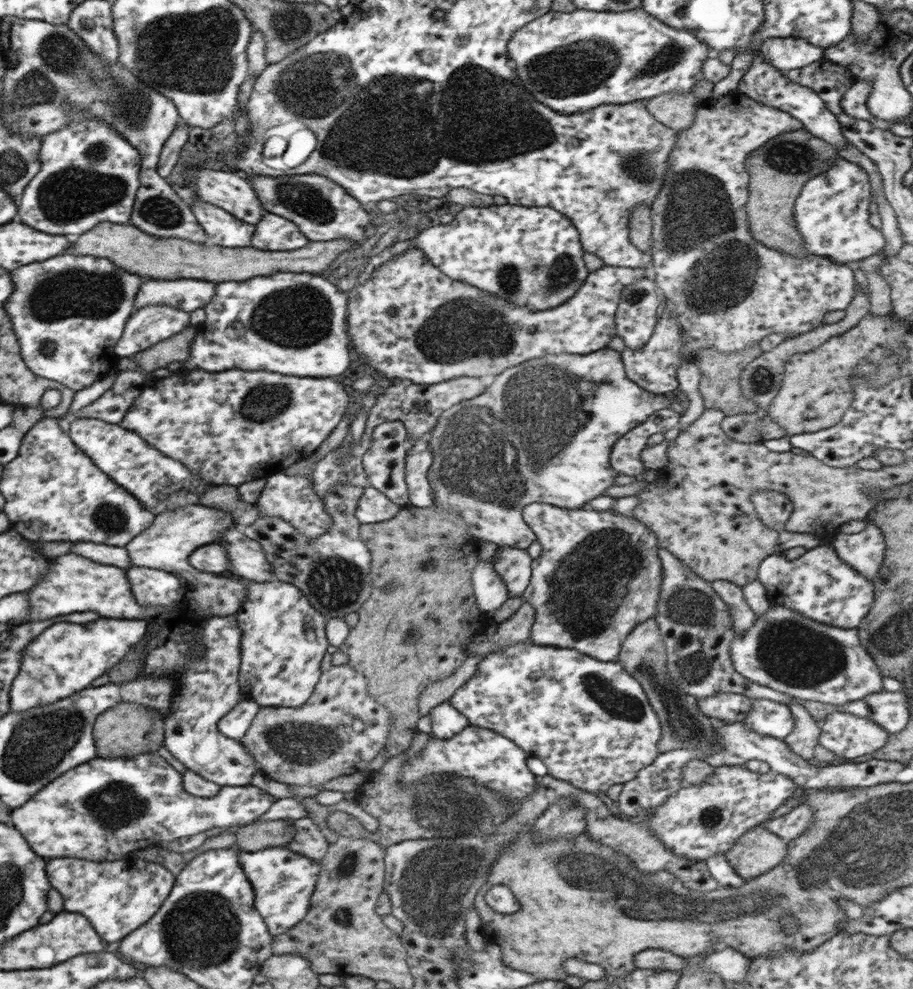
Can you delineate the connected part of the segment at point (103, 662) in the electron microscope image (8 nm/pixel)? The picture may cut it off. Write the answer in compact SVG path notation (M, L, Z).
M105 617L87 624L62 622L48 627L21 654L22 666L9 692L10 712L49 705L90 687L92 680L125 660L130 648L144 640L148 628L144 620Z

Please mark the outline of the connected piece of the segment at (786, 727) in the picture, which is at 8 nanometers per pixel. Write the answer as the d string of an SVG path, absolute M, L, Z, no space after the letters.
M752 698L752 711L742 721L745 726L769 737L785 740L794 730L795 719L791 714L789 705L764 700L764 698Z

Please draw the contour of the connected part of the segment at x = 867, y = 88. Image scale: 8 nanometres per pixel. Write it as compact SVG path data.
M868 79L855 80L852 87L844 93L841 101L841 108L845 114L857 120L871 122L872 126L881 130L890 131L896 122L886 122L876 119L872 113L868 111L867 99L873 89L873 83Z

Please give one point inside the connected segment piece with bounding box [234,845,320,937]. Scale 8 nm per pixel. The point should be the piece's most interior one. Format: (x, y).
(283, 881)

